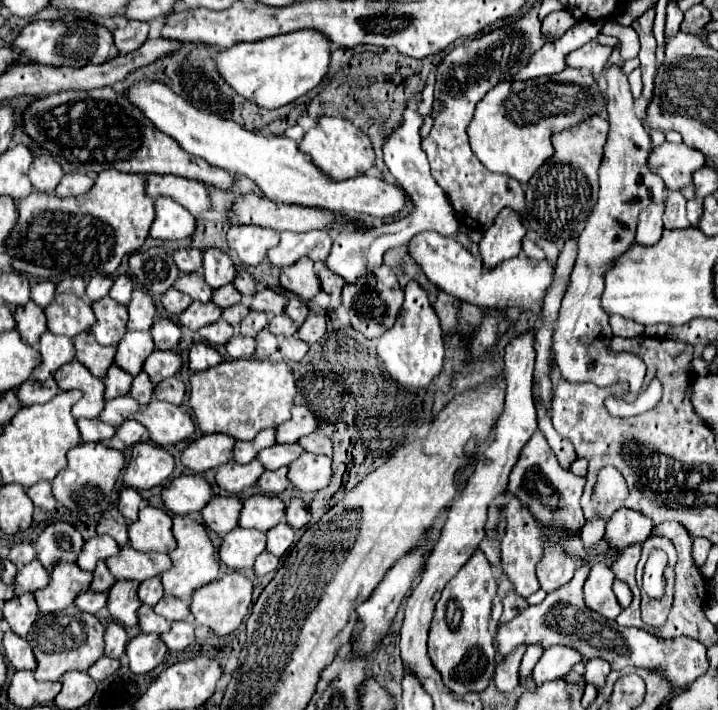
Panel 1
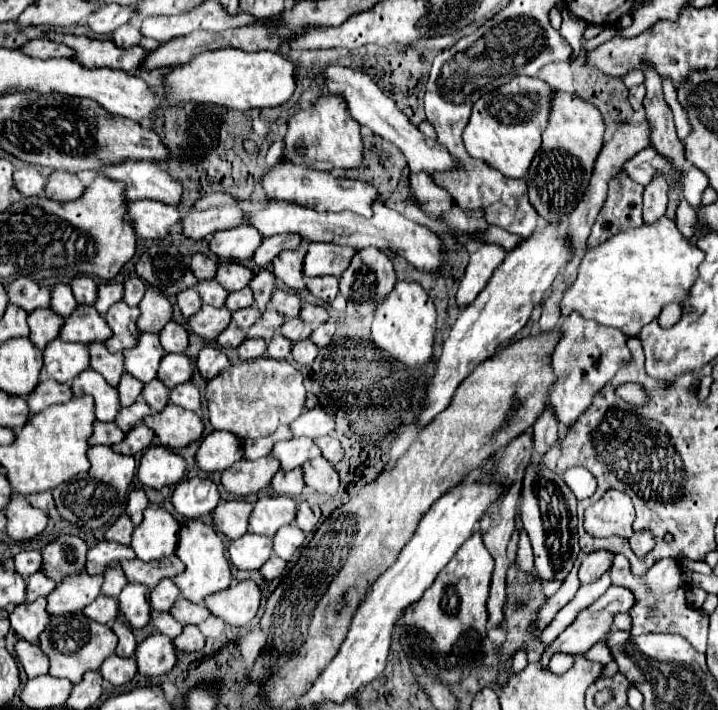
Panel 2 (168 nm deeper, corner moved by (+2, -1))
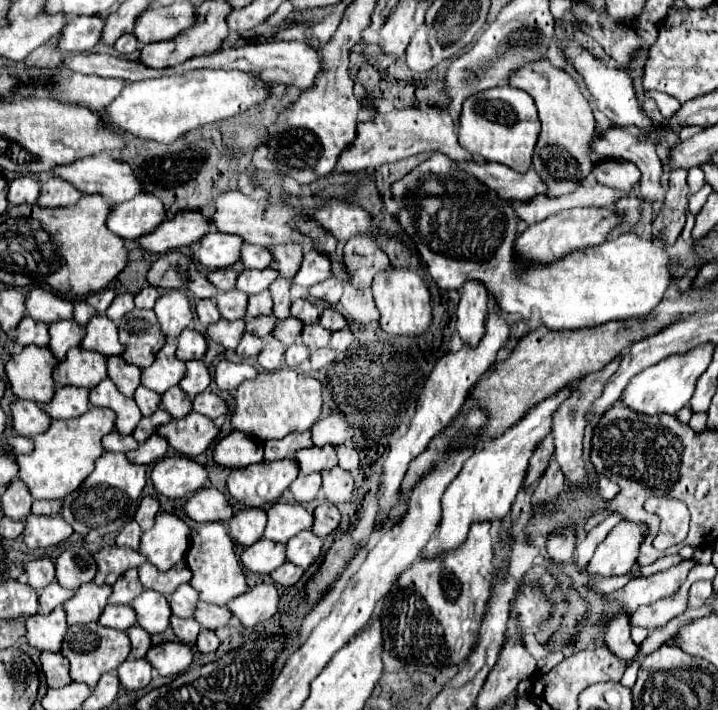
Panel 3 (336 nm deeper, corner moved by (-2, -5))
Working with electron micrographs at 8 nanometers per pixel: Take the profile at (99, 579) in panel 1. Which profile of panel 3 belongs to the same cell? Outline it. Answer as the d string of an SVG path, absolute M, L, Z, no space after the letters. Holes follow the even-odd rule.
M130 569L126 571L112 587L112 595L110 595L110 603L114 605L128 605L132 603L134 597L138 597L144 591L142 583L138 581L138 571Z

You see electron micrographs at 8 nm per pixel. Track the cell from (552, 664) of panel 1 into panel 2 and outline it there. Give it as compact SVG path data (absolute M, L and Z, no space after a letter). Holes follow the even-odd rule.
M610 585L608 591L606 591L596 603L592 603L588 609L584 609L584 611L576 617L576 621L574 621L570 627L566 627L566 629L546 647L544 655L540 657L542 669L548 669L550 657L552 657L554 653L568 653L568 655L578 655L578 653L582 653L582 655L584 655L592 645L596 645L596 643L604 637L604 633L610 631L614 613L628 613L632 605L634 605L634 595L632 595L632 591L628 591L628 589L624 589L624 587Z

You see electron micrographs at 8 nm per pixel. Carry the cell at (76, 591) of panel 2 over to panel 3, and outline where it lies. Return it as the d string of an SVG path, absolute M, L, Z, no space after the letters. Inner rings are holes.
M96 583L82 585L76 591L76 595L64 603L64 609L68 613L68 625L98 621L102 609L108 605L110 593L112 593L110 585L96 585Z

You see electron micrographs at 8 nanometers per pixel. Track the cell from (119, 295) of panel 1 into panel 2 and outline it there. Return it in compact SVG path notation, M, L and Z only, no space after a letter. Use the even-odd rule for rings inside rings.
M138 277L126 279L126 281L124 281L124 295L122 295L122 301L128 303L130 307L134 307L134 305L140 303L144 291L146 291L146 283L144 283L142 279L138 279Z

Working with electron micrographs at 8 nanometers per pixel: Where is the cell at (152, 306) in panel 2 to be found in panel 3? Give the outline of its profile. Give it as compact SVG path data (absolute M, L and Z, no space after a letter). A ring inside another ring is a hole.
M182 291L164 293L154 307L154 313L160 321L162 333L168 339L178 337L192 321L192 305L188 307L188 295Z

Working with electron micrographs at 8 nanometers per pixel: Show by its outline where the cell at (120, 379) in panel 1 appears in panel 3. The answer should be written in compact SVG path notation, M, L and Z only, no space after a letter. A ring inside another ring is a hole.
M140 385L140 387L136 389L134 401L136 401L136 405L140 407L142 415L144 415L144 417L150 417L156 409L160 409L162 395L160 395L160 393L156 393L156 391L152 391L152 389L146 389L144 385Z

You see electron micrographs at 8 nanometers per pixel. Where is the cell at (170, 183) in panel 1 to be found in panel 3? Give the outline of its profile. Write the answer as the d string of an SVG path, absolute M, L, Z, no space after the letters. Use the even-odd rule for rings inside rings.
M98 153L98 155L90 155L90 157L82 157L78 161L74 161L72 165L58 165L54 167L54 171L50 171L54 177L60 177L64 181L68 181L70 185L74 185L76 189L80 189L80 193L88 193L88 195L100 195L104 197L108 203L122 203L132 199L134 195L138 195L142 191L142 185L138 183L138 179L134 177L132 169L128 167L128 163L116 159L110 153Z

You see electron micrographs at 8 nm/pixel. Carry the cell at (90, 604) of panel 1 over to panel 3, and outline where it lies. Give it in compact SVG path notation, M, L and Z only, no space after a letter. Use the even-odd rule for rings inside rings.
M106 605L98 623L110 629L118 627L120 631L126 631L136 625L136 613L130 605Z

